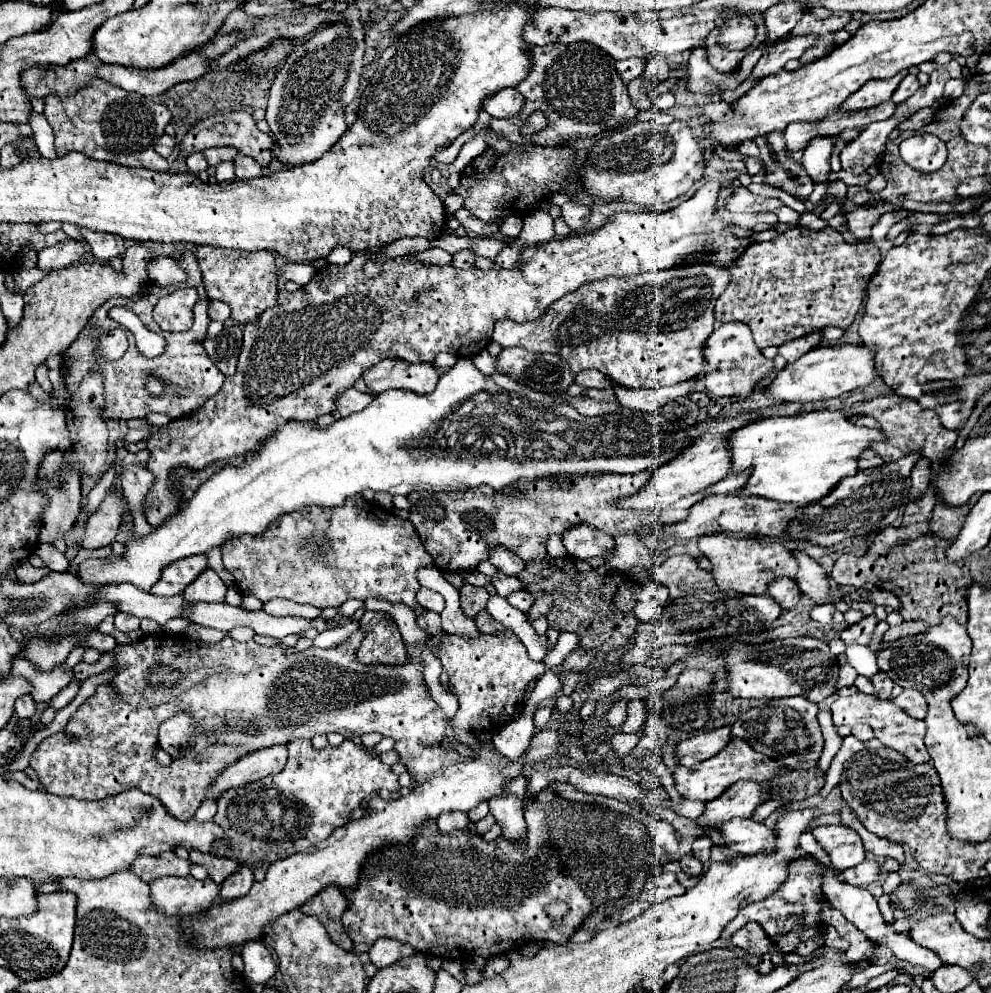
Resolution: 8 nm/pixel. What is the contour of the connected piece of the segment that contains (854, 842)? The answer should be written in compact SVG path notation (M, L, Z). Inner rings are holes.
M817 826L813 836L827 850L831 864L837 870L847 870L865 860L865 848L861 836L847 826Z

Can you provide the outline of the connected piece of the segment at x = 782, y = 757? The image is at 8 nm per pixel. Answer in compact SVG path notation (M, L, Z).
M805 696L795 698L775 698L769 700L765 706L751 708L745 712L733 726L731 736L743 738L753 750L759 752L759 740L761 740L761 752L769 758L775 758L781 766L789 766L793 770L807 770L817 766L821 750L823 750L823 736L817 722L817 704L809 702Z

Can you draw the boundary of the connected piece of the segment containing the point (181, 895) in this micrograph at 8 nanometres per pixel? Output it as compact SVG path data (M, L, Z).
M165 876L149 886L155 908L167 916L199 914L211 908L219 896L219 884L211 878L197 880L193 876Z

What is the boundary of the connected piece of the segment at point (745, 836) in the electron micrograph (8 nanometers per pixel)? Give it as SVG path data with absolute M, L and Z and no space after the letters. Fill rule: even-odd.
M731 818L719 828L719 832L723 834L725 846L735 854L757 854L761 850L771 854L775 842L775 832L755 820Z

